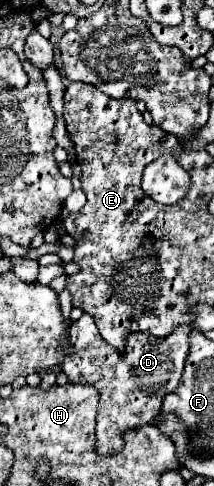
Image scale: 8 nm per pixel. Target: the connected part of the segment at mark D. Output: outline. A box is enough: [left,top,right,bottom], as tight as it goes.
[62,314,188,454]

